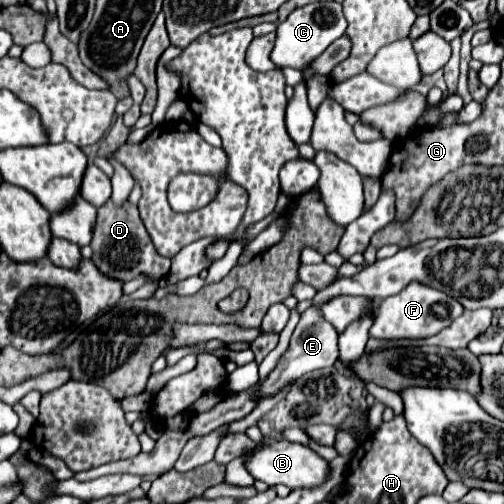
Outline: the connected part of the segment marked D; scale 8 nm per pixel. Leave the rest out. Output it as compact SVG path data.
M108 200L104 206L98 208L90 248L92 248L92 262L96 264L96 268L104 276L120 282L130 282L140 274L148 276L150 280L160 280L170 270L170 258L160 258L160 254L156 254L152 238L148 236L144 222L138 216L138 208L128 200L122 206L116 206L112 200Z

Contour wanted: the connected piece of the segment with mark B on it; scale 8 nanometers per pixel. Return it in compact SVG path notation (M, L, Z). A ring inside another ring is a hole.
M278 440L278 442L272 442L268 446L258 448L254 454L250 454L244 460L244 466L252 474L252 478L256 478L260 482L266 482L268 486L284 484L284 486L288 486L292 490L294 488L320 486L328 476L328 462L324 458L320 458L308 446L294 444L294 442L288 442L288 440Z

